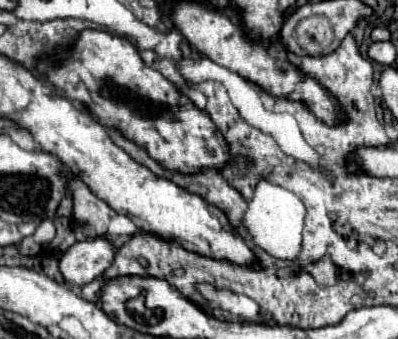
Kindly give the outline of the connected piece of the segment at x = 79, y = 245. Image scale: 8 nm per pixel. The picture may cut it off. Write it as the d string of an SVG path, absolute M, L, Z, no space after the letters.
M94 238L76 242L60 258L60 272L68 286L84 286L98 278L114 260L114 246L108 240Z

